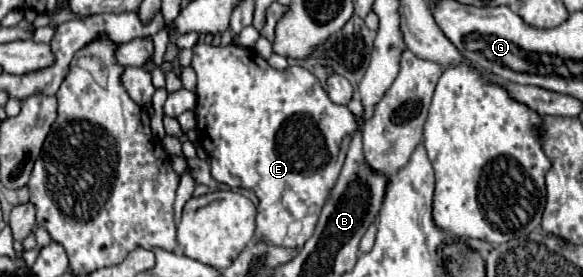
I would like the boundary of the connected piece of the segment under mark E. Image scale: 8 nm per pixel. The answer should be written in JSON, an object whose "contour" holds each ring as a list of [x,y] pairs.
{"contour":[[[198,42],[192,52],[192,68],[198,76],[196,132],[210,158],[212,176],[218,182],[228,184],[230,188],[250,188],[258,196],[258,240],[272,246],[302,248],[312,236],[320,210],[344,164],[350,136],[356,128],[354,116],[346,106],[336,106],[334,102],[330,102],[318,78],[302,66],[274,70],[258,52],[236,44],[214,46],[208,42]]]}

